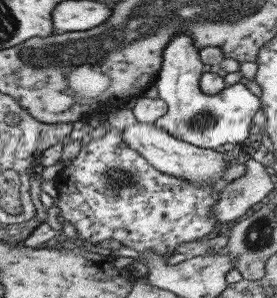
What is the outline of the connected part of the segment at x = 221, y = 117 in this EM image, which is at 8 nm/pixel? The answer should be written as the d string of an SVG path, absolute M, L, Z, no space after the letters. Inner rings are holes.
M175 34L169 44L163 48L161 68L155 74L153 85L157 89L158 97L165 101L166 111L162 117L157 118L155 126L163 129L177 140L189 143L190 145L204 149L219 149L222 144L239 143L247 138L251 118L261 107L260 99L253 95L244 84L234 84L231 90L219 94L205 94L199 88L199 78L203 72L203 64L199 60L199 48L193 46L191 36L187 34Z

